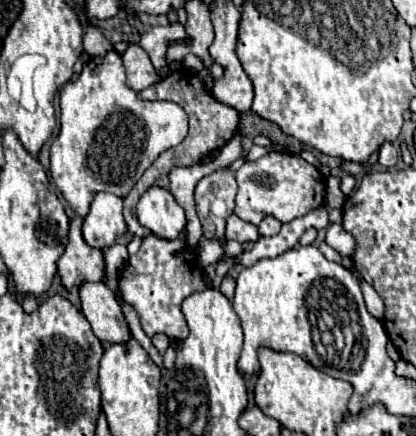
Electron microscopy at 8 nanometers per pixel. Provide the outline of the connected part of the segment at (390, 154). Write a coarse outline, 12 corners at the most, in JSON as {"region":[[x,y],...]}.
{"region":[[391,142],[379,148],[379,164],[391,168],[397,164],[397,150]]}

